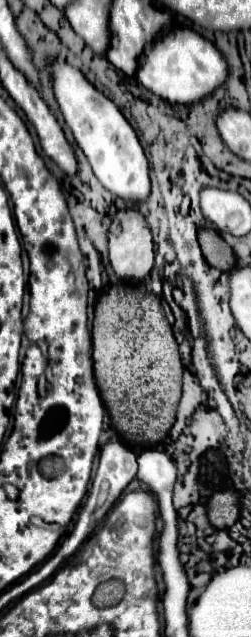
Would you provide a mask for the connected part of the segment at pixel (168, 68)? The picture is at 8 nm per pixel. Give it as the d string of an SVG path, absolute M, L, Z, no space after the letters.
M177 28L173 34L165 34L157 46L149 46L149 50L145 50L145 62L141 62L141 70L137 70L137 82L141 82L147 90L171 104L183 106L201 102L207 94L213 94L219 86L223 86L227 78L229 66L225 56L213 42L189 28Z

